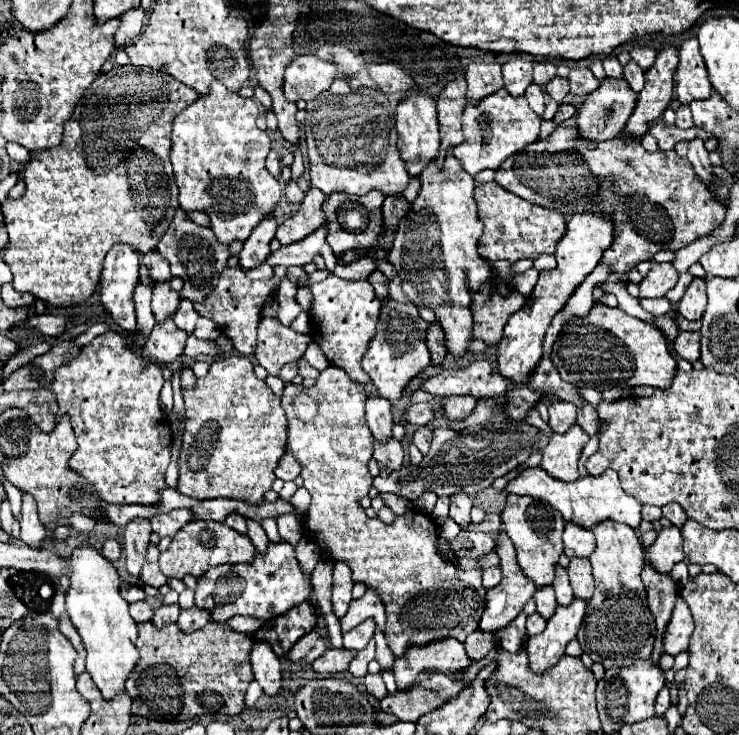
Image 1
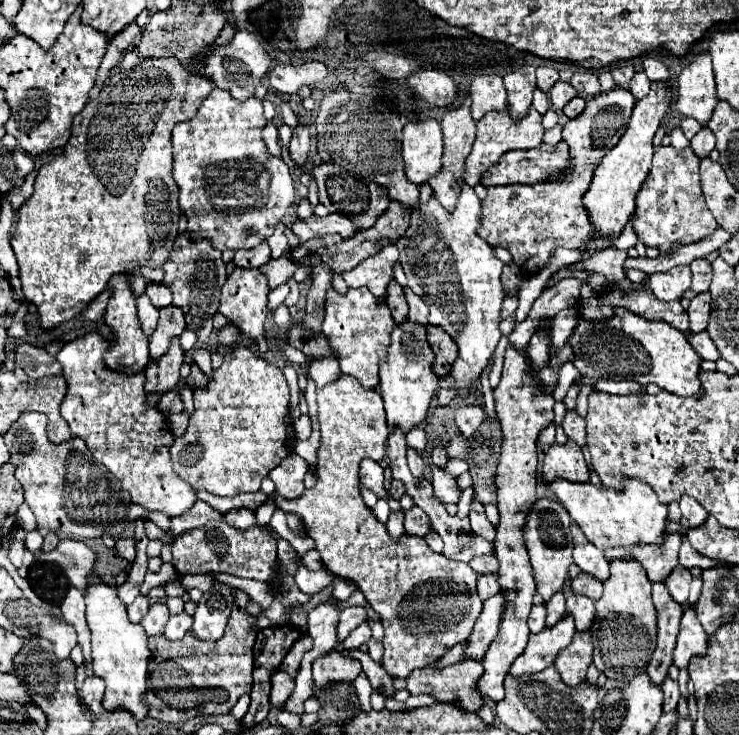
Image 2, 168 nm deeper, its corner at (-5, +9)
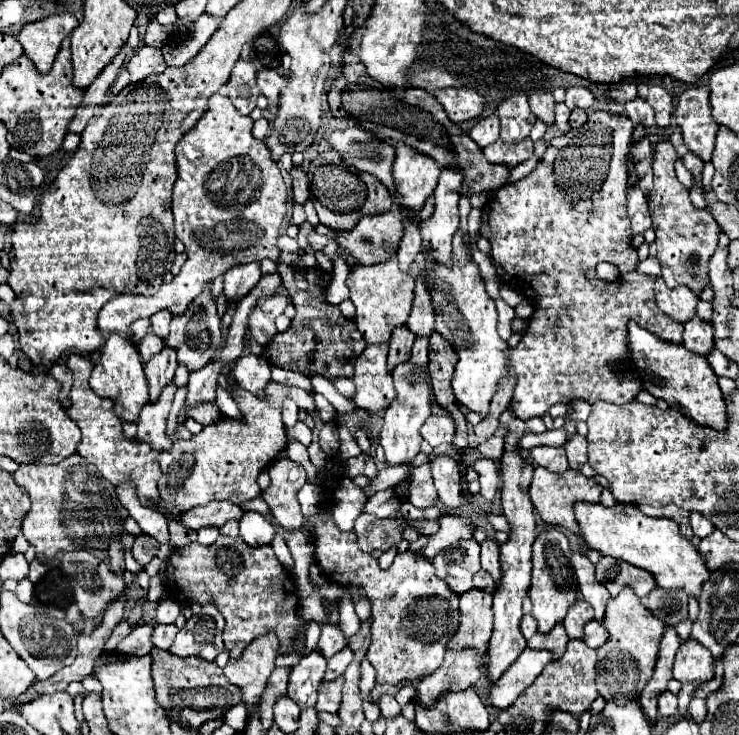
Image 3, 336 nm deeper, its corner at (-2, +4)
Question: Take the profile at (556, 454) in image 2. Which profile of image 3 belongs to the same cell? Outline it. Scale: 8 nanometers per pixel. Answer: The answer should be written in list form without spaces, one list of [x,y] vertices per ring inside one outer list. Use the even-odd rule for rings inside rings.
[[[539,466],[535,468],[533,480],[531,480],[531,486],[529,486],[531,502],[537,508],[541,520],[545,524],[551,524],[551,526],[561,526],[561,528],[565,528],[565,530],[569,530],[577,536],[581,536],[581,530],[579,530],[577,520],[575,520],[573,506],[577,502],[601,504],[601,492],[603,492],[603,486],[599,486],[595,478],[587,478],[583,474],[573,474],[571,470],[567,470],[565,474],[549,474],[549,470],[541,470]]]

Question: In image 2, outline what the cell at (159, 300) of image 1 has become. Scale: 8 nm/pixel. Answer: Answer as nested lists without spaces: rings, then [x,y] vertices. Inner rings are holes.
[[[168,305],[160,309],[160,319],[158,319],[158,329],[150,337],[150,357],[160,357],[164,349],[168,349],[168,341],[176,335],[180,335],[186,327],[184,313],[176,305]]]

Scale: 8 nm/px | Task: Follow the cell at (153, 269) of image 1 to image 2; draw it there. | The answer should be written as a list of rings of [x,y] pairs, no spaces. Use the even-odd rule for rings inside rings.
[[[150,281],[146,285],[146,295],[152,299],[152,303],[158,309],[172,303],[172,291],[170,291],[170,287],[166,283],[154,283],[154,281]]]

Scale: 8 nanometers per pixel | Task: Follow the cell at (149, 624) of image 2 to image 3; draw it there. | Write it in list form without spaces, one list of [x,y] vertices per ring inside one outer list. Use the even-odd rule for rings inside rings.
[[[149,624],[133,628],[133,632],[119,642],[115,654],[121,656],[121,658],[129,658],[129,656],[137,656],[139,658],[139,656],[149,654],[151,648],[153,648],[151,634],[153,634],[153,626],[149,626]]]

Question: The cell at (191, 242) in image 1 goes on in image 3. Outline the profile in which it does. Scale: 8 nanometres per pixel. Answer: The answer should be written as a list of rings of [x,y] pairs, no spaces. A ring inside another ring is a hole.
[[[209,290],[209,294],[201,294],[201,298],[197,298],[197,302],[193,302],[193,306],[189,308],[189,314],[183,314],[181,318],[171,320],[171,332],[165,340],[165,344],[169,348],[177,350],[177,362],[183,364],[187,368],[187,372],[195,372],[195,370],[207,366],[215,358],[221,342],[223,342],[221,320],[217,316],[217,308],[211,298],[211,290]]]

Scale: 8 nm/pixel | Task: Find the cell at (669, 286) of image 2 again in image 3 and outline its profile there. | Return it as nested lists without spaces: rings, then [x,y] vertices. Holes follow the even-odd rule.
[[[659,276],[657,286],[655,286],[655,296],[657,296],[657,304],[659,304],[661,312],[671,316],[675,322],[685,324],[691,318],[695,318],[699,298],[687,286],[677,286],[673,290],[669,290],[663,282],[663,278]]]

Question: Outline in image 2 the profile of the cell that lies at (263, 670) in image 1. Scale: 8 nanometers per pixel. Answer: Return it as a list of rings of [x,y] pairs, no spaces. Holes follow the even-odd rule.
[[[276,669],[276,671],[272,673],[270,683],[272,683],[272,689],[270,689],[270,703],[276,705],[276,707],[284,705],[284,701],[290,697],[290,693],[292,693],[292,689],[294,689],[294,679],[292,679],[286,671]]]

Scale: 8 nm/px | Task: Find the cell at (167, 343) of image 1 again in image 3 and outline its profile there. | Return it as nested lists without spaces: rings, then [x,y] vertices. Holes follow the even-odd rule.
[[[169,384],[161,392],[161,398],[157,406],[145,404],[139,416],[139,432],[137,440],[147,442],[153,450],[169,450],[173,446],[171,436],[167,436],[167,418],[173,406],[173,396],[175,396],[175,386]]]

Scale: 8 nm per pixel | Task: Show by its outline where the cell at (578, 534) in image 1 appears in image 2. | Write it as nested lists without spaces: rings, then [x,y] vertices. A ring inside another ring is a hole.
[[[572,523],[570,531],[574,537],[574,563],[584,573],[592,573],[596,579],[604,581],[604,577],[608,577],[608,561],[604,557],[604,551],[590,543],[576,523]]]

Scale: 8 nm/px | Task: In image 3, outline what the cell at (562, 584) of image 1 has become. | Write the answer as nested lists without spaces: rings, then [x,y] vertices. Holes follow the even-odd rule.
[[[593,620],[593,622],[585,624],[585,644],[587,644],[589,648],[597,650],[597,648],[601,648],[607,640],[609,640],[609,634],[607,634],[607,630],[605,630],[599,622]]]

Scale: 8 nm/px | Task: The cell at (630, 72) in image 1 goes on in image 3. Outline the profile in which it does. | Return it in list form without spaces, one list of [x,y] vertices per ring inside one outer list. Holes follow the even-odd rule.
[[[635,98],[635,100],[627,102],[627,104],[625,104],[625,112],[627,112],[629,120],[631,120],[635,126],[641,126],[641,124],[645,124],[645,128],[655,126],[653,108],[651,108],[643,98]]]

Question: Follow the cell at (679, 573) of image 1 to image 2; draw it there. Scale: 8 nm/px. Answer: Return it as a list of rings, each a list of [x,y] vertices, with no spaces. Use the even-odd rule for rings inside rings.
[[[678,565],[670,577],[666,579],[666,585],[668,585],[668,591],[670,595],[674,597],[674,601],[678,601],[680,605],[684,605],[688,601],[688,589],[690,589],[690,581],[692,581],[692,573],[690,569]]]

